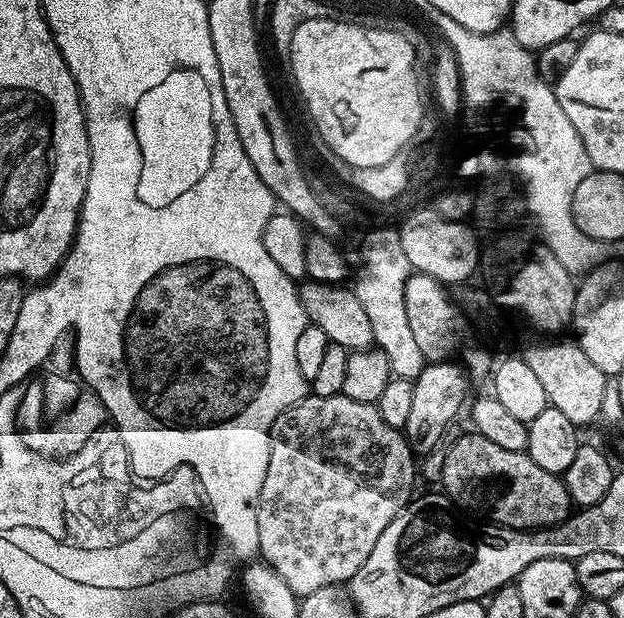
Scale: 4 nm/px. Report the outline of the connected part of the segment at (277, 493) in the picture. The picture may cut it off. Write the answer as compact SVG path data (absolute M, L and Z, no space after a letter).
M309 393L301 401L297 401L289 409L285 409L273 421L271 426L271 440L269 441L269 465L265 469L265 481L261 481L261 493L257 501L257 537L259 538L258 558L271 566L273 573L289 585L289 589L295 596L302 597L313 593L322 587L334 587L346 584L347 580L365 565L365 557L373 553L373 545L377 545L377 537L385 533L385 525L401 513L401 509L410 503L415 487L415 462L411 446L407 444L407 436L402 430L393 425L385 425L385 417L381 417L378 406L365 401L353 401L353 397L345 397L343 394L333 397L321 397Z

